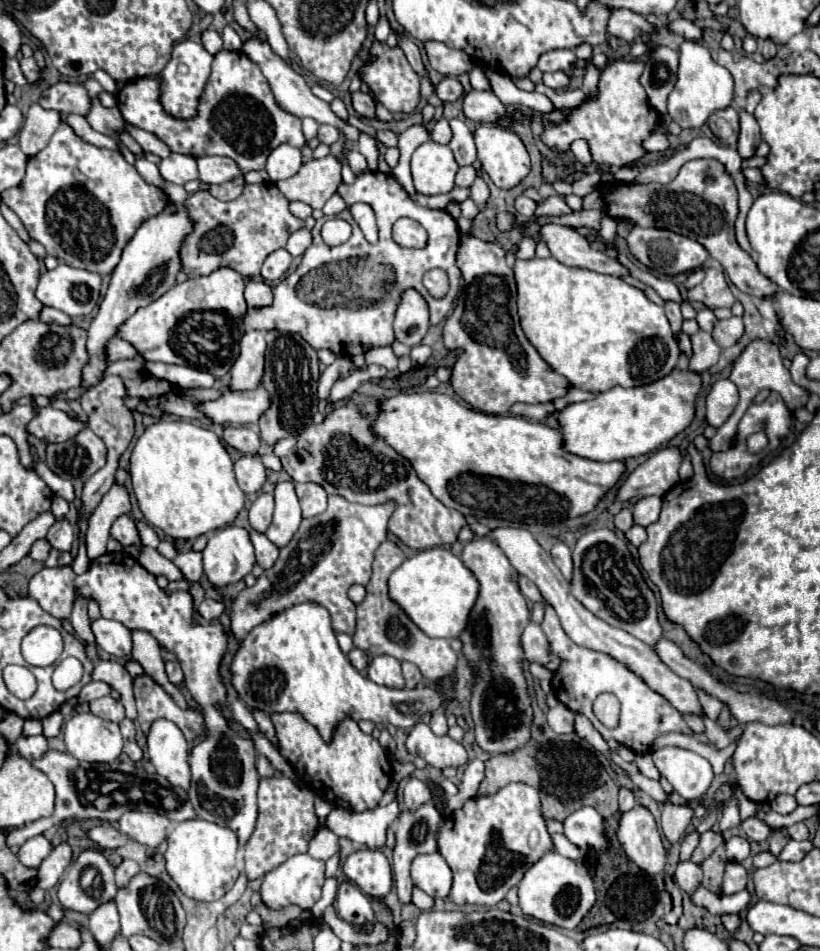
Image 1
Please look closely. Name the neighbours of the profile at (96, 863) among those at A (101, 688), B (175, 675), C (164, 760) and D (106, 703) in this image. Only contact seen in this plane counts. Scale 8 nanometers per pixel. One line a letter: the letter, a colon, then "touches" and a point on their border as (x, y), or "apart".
A: apart
B: apart
C: apart
D: apart

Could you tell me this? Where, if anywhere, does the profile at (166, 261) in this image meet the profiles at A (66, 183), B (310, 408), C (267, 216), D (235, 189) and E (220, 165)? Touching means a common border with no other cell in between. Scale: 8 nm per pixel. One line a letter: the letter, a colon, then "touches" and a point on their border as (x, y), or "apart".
A: touches (134, 234)
B: apart
C: touches (185, 236)
D: apart
E: apart

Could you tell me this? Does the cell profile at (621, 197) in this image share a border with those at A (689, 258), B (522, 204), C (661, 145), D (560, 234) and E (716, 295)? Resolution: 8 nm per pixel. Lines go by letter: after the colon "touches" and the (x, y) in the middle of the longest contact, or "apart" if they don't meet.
A: touches (677, 233)
B: apart
C: apart
D: apart
E: touches (723, 271)

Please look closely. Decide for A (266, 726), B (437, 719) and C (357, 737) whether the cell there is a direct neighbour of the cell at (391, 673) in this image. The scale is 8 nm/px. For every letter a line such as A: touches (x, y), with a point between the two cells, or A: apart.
A: apart
B: apart
C: apart

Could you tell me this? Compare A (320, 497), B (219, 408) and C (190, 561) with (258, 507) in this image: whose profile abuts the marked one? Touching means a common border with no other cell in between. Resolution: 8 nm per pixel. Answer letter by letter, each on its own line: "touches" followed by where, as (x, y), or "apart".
A: apart
B: apart
C: apart

